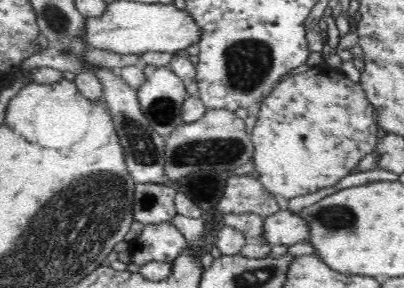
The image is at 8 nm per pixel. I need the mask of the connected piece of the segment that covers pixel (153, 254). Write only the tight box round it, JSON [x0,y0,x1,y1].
[124,221,187,266]

